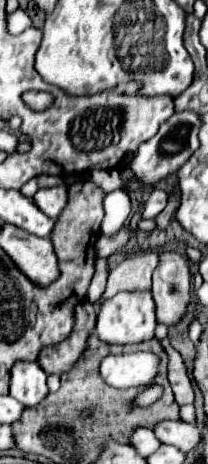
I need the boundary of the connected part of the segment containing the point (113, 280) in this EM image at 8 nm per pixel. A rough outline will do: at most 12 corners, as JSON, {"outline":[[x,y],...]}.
{"outline":[[144,251],[116,265],[96,307],[120,291],[152,285],[160,253]]}

